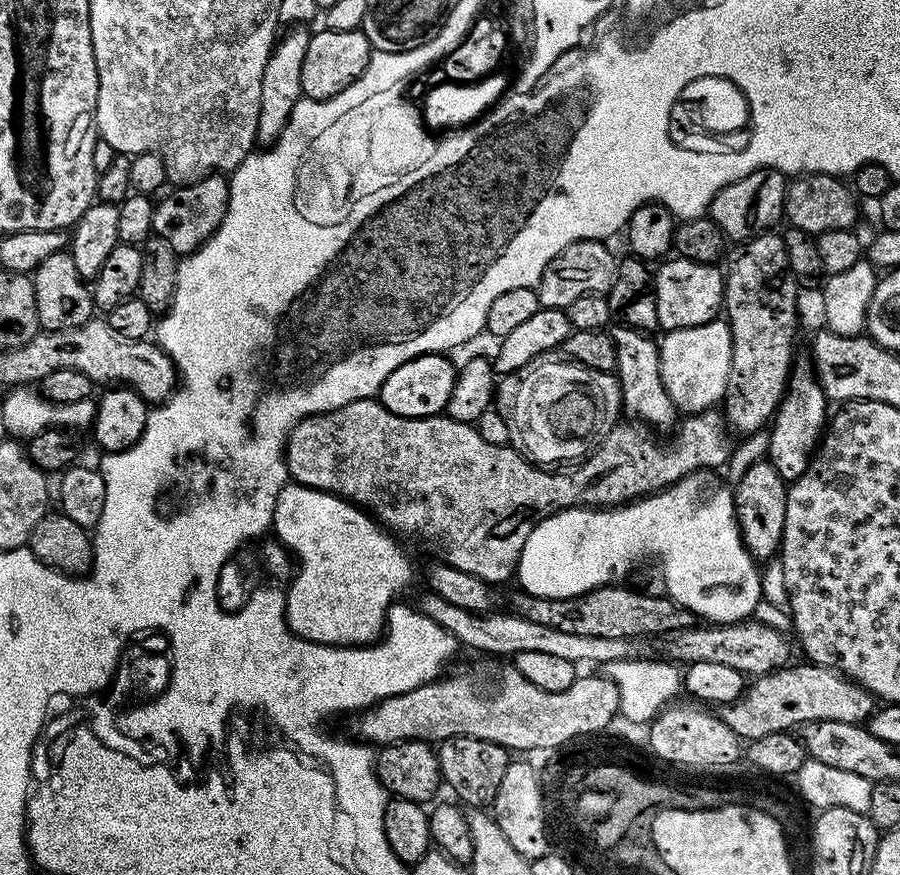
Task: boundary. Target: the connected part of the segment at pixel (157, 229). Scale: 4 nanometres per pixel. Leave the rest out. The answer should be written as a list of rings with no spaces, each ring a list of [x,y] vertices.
[[[209,174],[202,177],[201,180],[193,180],[191,184],[181,184],[173,187],[174,190],[169,196],[161,195],[159,197],[161,200],[158,200],[154,210],[153,233],[165,239],[180,258],[197,252],[216,233],[218,226],[222,226],[222,218],[228,209],[228,181],[229,177],[227,175]]]

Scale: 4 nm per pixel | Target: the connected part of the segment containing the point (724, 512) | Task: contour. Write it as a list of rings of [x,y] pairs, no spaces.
[[[712,470],[691,472],[663,492],[633,500],[618,508],[567,508],[565,512],[546,518],[534,526],[520,555],[520,565],[515,574],[515,579],[520,580],[519,587],[531,596],[565,600],[611,585],[615,576],[626,575],[639,560],[653,556],[660,563],[660,572],[668,587],[667,595],[679,607],[693,612],[701,621],[716,626],[747,621],[762,599],[760,572],[756,569],[757,561],[748,552],[740,536],[733,489],[716,476],[719,475]]]

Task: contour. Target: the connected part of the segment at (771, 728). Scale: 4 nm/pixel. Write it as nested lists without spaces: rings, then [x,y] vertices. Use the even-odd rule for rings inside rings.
[[[793,663],[765,676],[755,677],[734,703],[719,709],[720,720],[730,726],[741,741],[747,742],[765,734],[796,730],[818,722],[864,724],[872,715],[874,698],[862,685],[823,664],[803,663]]]

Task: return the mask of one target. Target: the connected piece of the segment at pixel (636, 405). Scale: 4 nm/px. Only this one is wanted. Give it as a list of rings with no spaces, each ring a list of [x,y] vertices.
[[[619,322],[613,323],[607,329],[607,333],[616,347],[614,375],[616,381],[620,383],[620,402],[623,411],[627,415],[629,412],[633,416],[629,416],[633,421],[643,422],[645,425],[653,424],[658,431],[671,433],[677,423],[678,410],[672,405],[670,396],[666,394],[666,386],[662,386],[659,343],[655,339],[652,341],[647,331],[627,328]]]

